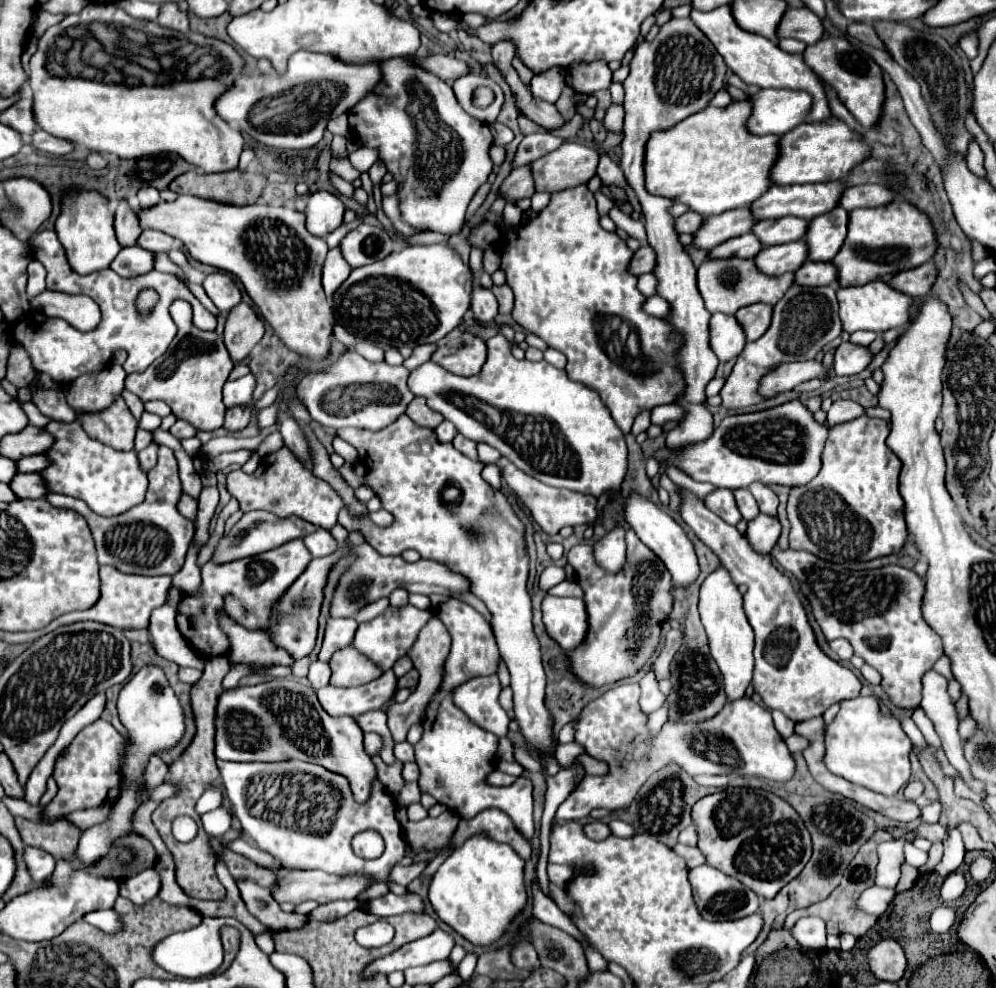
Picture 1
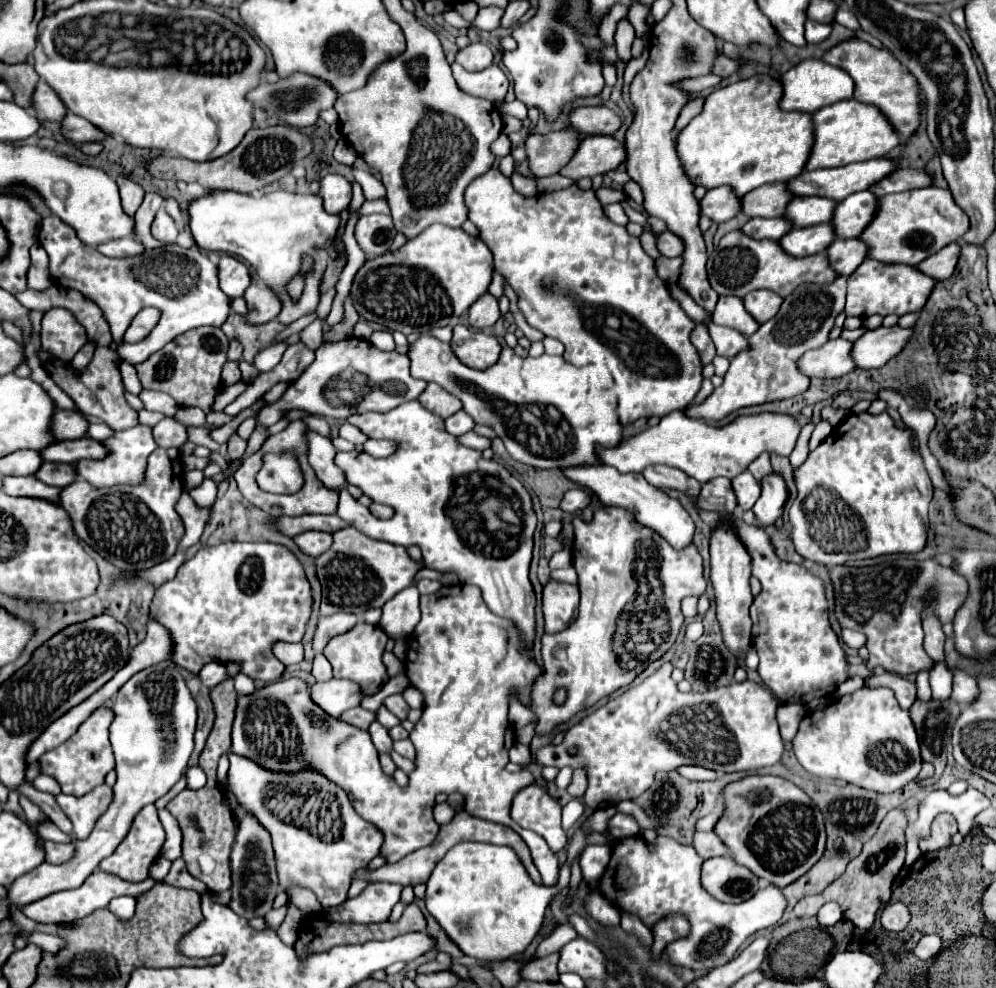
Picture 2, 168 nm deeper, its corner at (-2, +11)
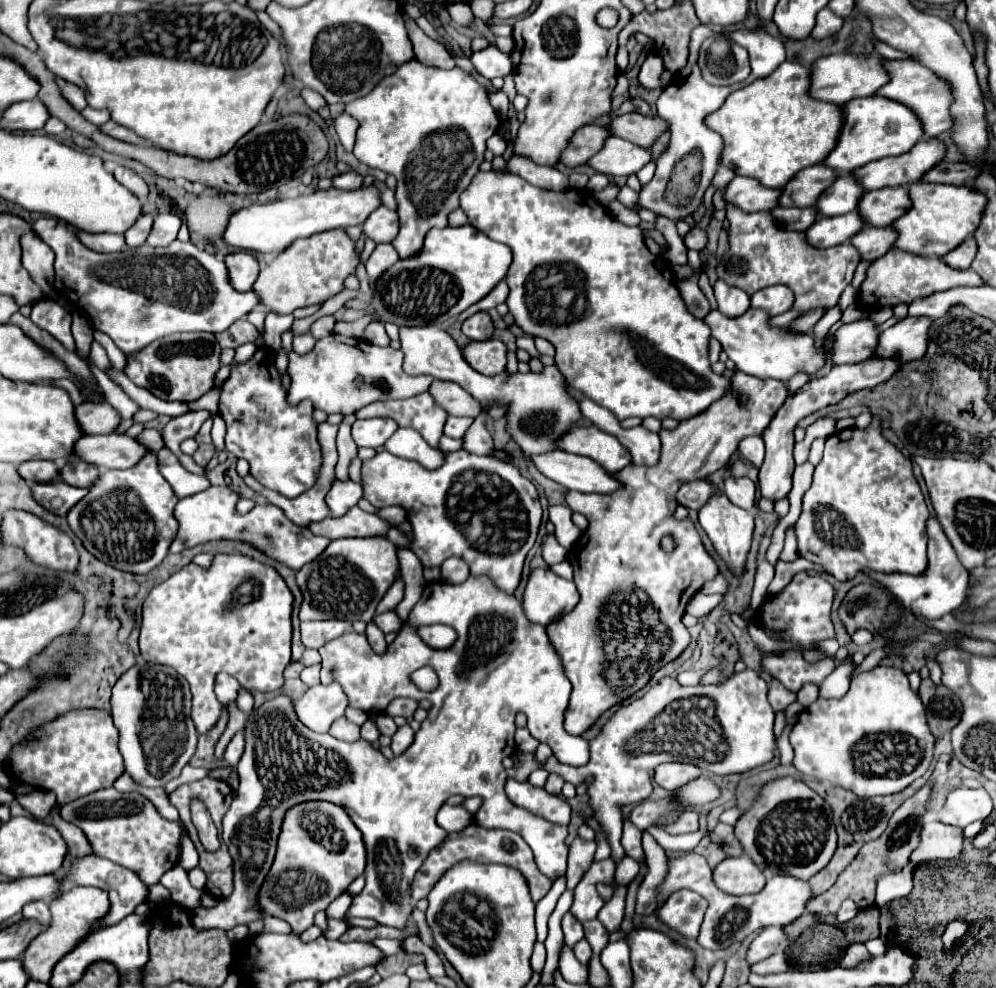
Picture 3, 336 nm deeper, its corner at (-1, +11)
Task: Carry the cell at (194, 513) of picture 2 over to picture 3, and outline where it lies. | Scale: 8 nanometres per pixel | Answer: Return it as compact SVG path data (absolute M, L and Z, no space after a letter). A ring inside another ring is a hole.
M209 486L199 494L179 500L175 506L175 520L179 522L179 530L171 544L171 552L183 552L185 548L193 548L211 540L239 540L255 546L259 552L263 552L263 556L297 572L301 566L315 560L331 542L323 536L311 534L311 530L307 528L289 522L283 510L279 510L277 506L263 504L255 506L247 514L237 514L237 502L239 494L229 486Z

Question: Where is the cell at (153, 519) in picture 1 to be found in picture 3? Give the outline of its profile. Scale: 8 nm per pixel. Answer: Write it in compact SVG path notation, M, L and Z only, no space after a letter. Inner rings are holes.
M151 452L129 470L99 468L97 482L89 488L89 494L69 510L67 522L73 534L83 542L83 546L101 562L107 562L109 566L115 566L131 574L147 574L163 562L177 534L177 520L173 518L173 508L177 502L179 498L175 496L169 482L161 476L157 468L157 456Z

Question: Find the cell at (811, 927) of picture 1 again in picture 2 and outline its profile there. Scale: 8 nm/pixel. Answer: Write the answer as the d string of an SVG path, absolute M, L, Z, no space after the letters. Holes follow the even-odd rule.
M830 902L830 904L824 904L818 914L816 914L816 920L820 924L820 928L828 928L828 926L834 926L836 922L842 920L842 910L838 904Z

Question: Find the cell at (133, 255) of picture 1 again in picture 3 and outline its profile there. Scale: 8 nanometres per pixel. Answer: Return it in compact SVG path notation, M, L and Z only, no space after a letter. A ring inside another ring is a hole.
M75 230L75 234L87 248L91 248L95 252L117 252L125 246L123 234L111 234L111 232L91 234L91 232L83 232L83 230Z

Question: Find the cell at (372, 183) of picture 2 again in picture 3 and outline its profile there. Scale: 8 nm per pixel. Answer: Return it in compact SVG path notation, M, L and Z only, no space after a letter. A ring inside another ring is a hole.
M375 182L375 186L381 190L381 202L383 202L383 206L387 206L387 208L393 208L393 210L397 210L397 202L395 202L395 192L393 190L389 190L383 182Z

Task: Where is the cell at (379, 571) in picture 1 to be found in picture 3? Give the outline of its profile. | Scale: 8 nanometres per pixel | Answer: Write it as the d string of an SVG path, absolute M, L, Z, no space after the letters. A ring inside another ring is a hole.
M341 538L333 540L319 558L297 572L303 594L299 620L361 620L369 622L399 570L397 548L387 538Z

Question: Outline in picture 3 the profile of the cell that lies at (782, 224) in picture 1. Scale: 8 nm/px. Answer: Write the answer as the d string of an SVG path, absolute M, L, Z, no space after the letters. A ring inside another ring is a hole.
M845 174L835 180L835 184L825 190L817 202L819 216L839 216L853 212L859 204L859 198L865 194L863 186L855 182L855 174Z

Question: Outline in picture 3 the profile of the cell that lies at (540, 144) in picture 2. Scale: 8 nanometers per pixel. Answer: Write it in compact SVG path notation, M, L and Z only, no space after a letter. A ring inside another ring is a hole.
M589 124L589 126L579 128L575 132L575 136L571 138L571 144L567 146L567 150L561 154L561 164L569 166L569 168L587 164L589 158L595 156L603 148L603 144L609 136L611 136L611 132L603 126Z

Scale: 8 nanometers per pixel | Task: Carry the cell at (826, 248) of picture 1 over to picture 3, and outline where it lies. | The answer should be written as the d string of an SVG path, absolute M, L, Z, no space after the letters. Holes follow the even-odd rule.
M905 186L879 188L865 192L859 202L859 212L869 226L891 226L895 218L901 218L911 208Z

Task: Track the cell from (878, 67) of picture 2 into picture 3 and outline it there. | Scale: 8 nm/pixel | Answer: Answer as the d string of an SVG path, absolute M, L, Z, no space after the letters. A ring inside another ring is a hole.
M887 60L887 70L891 72L891 82L885 84L877 94L885 98L893 98L897 102L903 102L909 106L919 120L923 122L925 136L939 136L947 130L951 130L951 84L943 82L943 78L931 74L923 64L917 60Z

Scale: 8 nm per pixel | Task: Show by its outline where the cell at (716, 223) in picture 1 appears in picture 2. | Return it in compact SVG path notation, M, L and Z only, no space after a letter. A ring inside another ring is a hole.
M784 182L760 186L740 198L740 214L748 218L778 218L792 194L786 190Z

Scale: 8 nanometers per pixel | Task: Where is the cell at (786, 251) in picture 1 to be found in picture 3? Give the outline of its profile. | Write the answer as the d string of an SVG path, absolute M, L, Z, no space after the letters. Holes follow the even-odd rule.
M853 210L851 214L835 216L835 218L817 218L817 222L805 232L807 242L817 248L829 248L847 242L853 238L859 230L863 230L865 222L859 214L859 210Z

